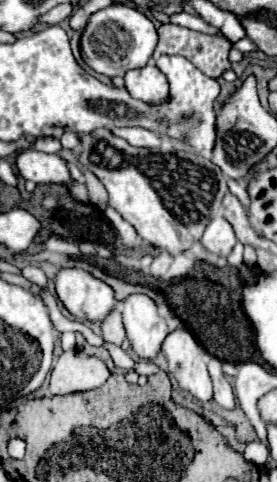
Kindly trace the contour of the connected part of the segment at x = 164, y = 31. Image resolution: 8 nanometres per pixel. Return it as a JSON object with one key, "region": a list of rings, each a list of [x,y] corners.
{"region":[[[162,24],[158,28],[158,36],[160,42],[152,54],[154,60],[162,54],[178,54],[188,58],[210,78],[220,78],[226,70],[232,70],[232,62],[228,58],[232,44],[224,36],[196,32],[178,24]]]}

